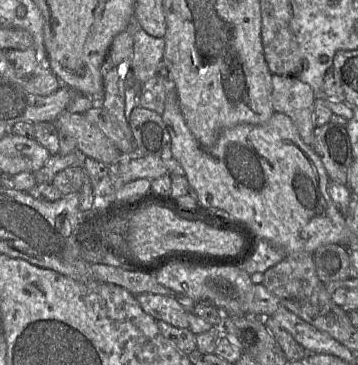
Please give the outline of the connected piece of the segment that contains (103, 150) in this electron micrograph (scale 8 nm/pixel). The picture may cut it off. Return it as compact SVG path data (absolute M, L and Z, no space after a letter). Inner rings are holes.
M63 112L54 124L76 141L76 148L83 157L90 157L106 165L119 162L121 151L83 114Z

